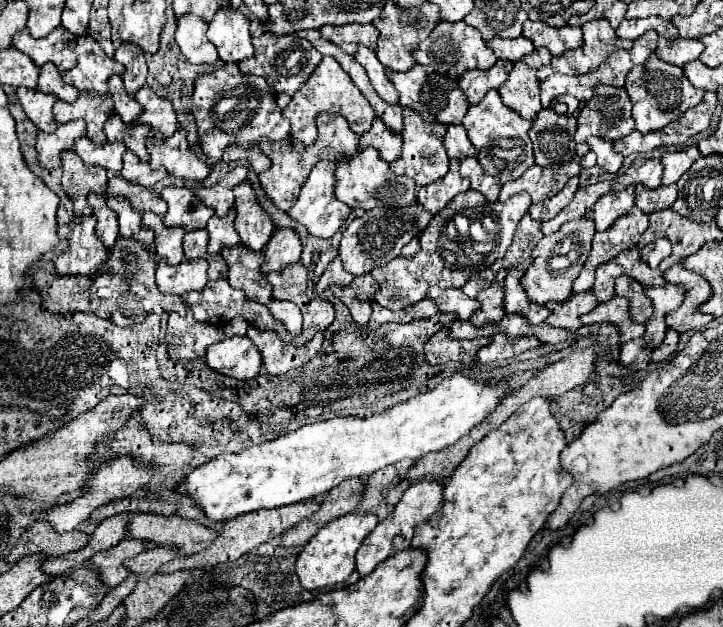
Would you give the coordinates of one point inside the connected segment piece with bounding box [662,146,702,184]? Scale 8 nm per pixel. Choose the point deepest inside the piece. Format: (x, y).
(675, 163)

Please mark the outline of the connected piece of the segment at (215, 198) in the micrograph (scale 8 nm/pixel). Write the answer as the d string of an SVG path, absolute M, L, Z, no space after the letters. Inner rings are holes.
M220 180L218 184L210 186L210 188L198 188L196 196L202 198L202 202L206 202L206 206L214 208L214 212L218 216L226 214L232 206L234 206L234 194L232 194L234 184L230 180Z

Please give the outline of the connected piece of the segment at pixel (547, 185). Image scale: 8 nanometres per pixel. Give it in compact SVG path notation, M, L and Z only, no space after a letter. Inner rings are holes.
M534 164L518 180L506 182L502 186L500 202L504 202L506 198L510 198L518 192L528 192L534 202L542 202L562 190L569 178L569 175L552 176L552 168L544 168L544 166Z

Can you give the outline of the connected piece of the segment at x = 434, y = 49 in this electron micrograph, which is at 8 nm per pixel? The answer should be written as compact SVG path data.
M440 22L434 28L434 34L430 34L426 42L420 42L414 58L420 66L434 70L436 74L448 74L448 78L460 78L464 70L490 70L496 64L496 56L486 46L480 32L466 22Z

